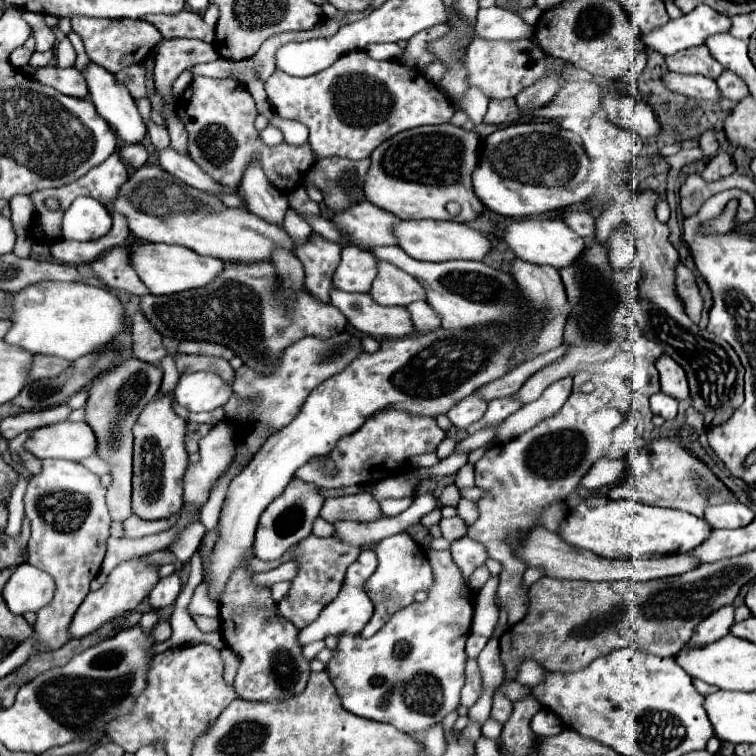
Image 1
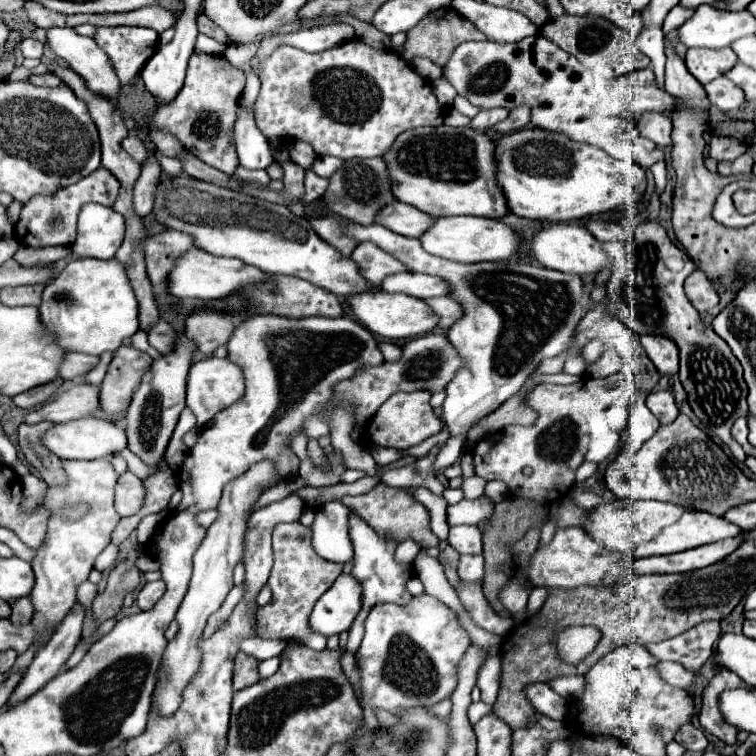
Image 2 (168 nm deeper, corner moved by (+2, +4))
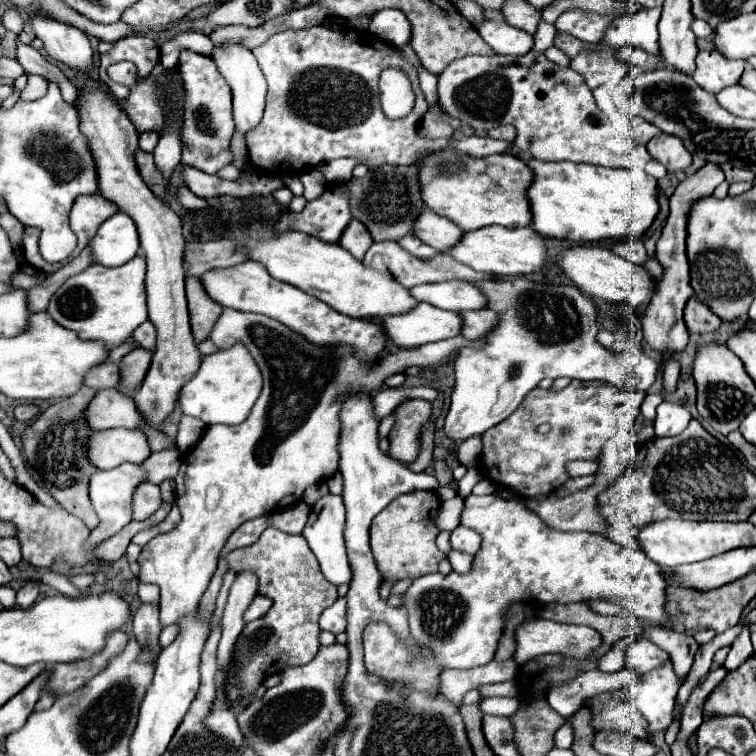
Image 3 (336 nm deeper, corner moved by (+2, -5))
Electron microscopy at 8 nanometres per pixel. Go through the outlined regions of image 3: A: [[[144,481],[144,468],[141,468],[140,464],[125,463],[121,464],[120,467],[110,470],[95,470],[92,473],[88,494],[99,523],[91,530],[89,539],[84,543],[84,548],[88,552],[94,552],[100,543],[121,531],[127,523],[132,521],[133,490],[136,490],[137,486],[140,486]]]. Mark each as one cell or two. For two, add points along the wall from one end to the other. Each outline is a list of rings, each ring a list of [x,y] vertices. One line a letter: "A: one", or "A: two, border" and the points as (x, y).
A: one

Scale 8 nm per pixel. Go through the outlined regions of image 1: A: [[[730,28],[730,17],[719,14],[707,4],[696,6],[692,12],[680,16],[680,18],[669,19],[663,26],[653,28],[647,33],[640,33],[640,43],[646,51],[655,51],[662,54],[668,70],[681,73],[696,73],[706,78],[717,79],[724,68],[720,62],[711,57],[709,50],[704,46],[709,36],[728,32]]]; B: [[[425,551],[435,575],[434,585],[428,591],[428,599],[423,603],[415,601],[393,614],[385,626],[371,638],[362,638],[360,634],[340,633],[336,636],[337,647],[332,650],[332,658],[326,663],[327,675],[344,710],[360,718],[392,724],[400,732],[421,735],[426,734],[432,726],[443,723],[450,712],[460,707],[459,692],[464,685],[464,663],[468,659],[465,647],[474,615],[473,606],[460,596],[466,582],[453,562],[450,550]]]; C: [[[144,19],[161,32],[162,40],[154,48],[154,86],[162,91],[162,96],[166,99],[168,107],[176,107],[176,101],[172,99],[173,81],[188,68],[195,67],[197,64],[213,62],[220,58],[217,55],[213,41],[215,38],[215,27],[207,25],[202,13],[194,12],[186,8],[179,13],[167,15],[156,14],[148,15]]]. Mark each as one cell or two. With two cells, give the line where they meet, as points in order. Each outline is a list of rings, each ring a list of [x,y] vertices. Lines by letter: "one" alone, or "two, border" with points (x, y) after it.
A: two, border (703, 45), (699, 44), (688, 47), (675, 53), (667, 54), (664, 57)
B: one
C: two, border (162, 38), (195, 37), (212, 43)

